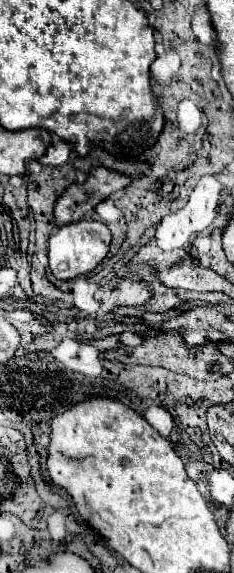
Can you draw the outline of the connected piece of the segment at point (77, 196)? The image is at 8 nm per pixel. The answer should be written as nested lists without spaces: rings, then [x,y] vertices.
[[[104,167],[92,169],[88,179],[82,185],[80,183],[70,185],[64,191],[64,195],[58,199],[56,213],[54,213],[56,225],[60,227],[60,225],[82,219],[82,215],[86,211],[92,211],[100,201],[108,199],[112,193],[124,189],[130,183],[132,183],[132,179],[122,173],[110,171]]]

